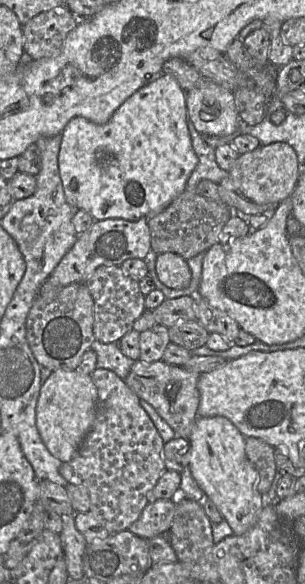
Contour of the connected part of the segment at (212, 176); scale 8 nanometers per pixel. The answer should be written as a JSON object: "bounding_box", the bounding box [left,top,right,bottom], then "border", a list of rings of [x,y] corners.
{"bounding_box":[185,116,229,192],"border":[[[188,116],[187,126],[198,163],[189,177],[185,189],[196,192],[196,187],[201,180],[208,179],[218,184],[229,174],[218,166],[215,159],[215,149],[205,143],[202,135],[196,130]]]}

